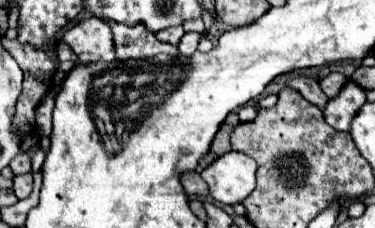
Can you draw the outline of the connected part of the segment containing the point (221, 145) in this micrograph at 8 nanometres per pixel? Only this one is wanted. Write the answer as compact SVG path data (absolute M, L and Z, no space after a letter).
M223 121L223 125L219 127L219 131L217 131L217 135L215 135L213 143L211 143L209 153L201 159L199 169L203 169L205 165L209 165L215 157L219 157L219 155L223 155L223 153L231 151L231 143L229 143L229 135L231 135L231 131L233 131L233 125L231 125L231 123L227 123L227 121Z

